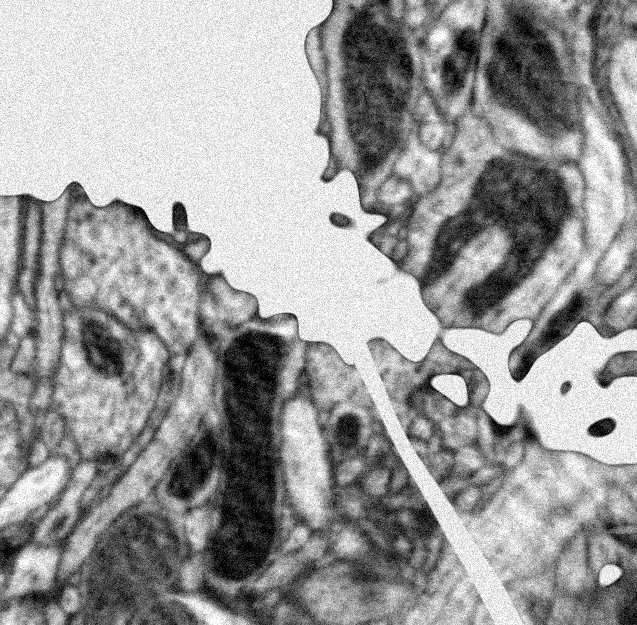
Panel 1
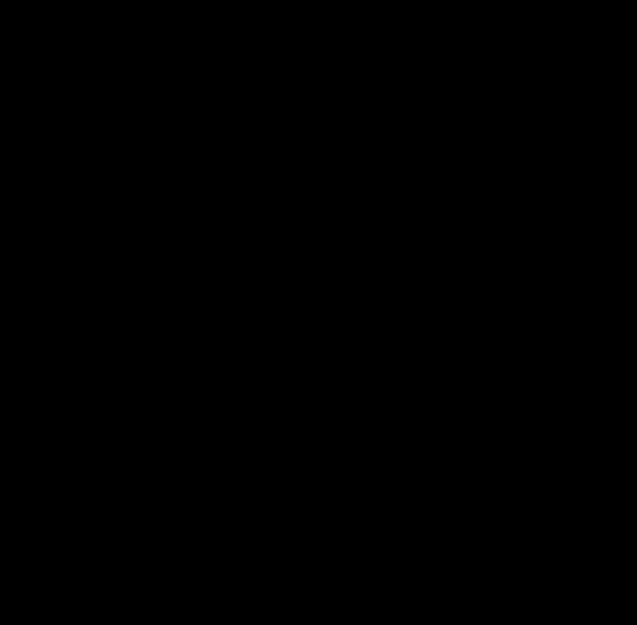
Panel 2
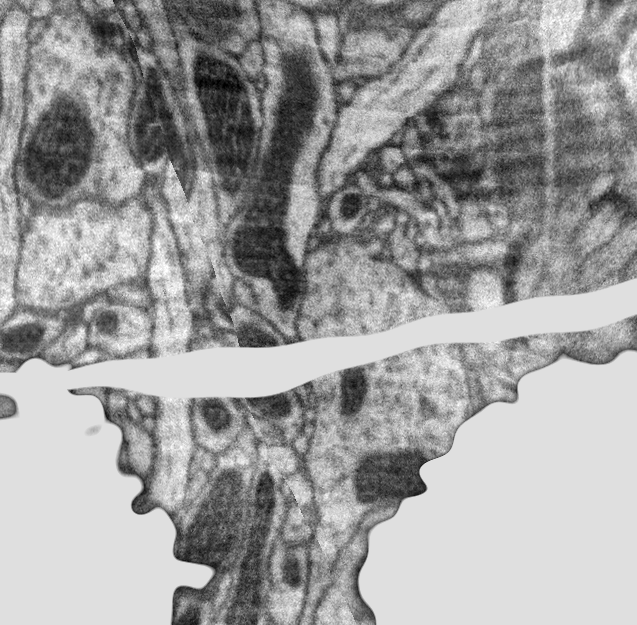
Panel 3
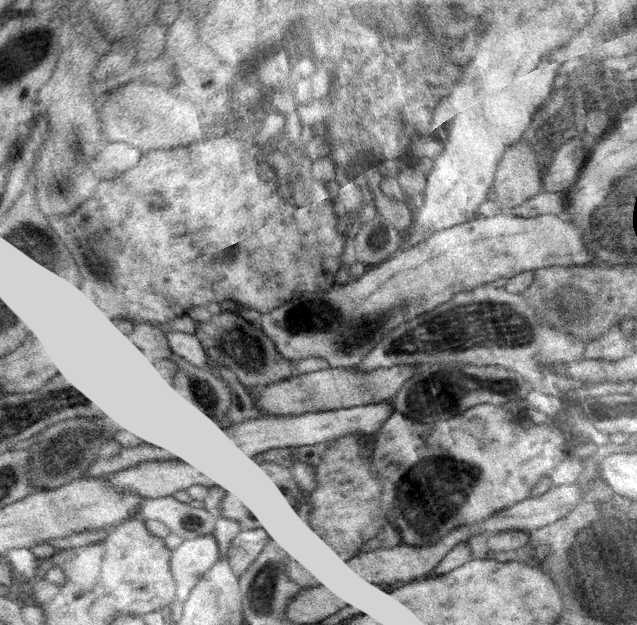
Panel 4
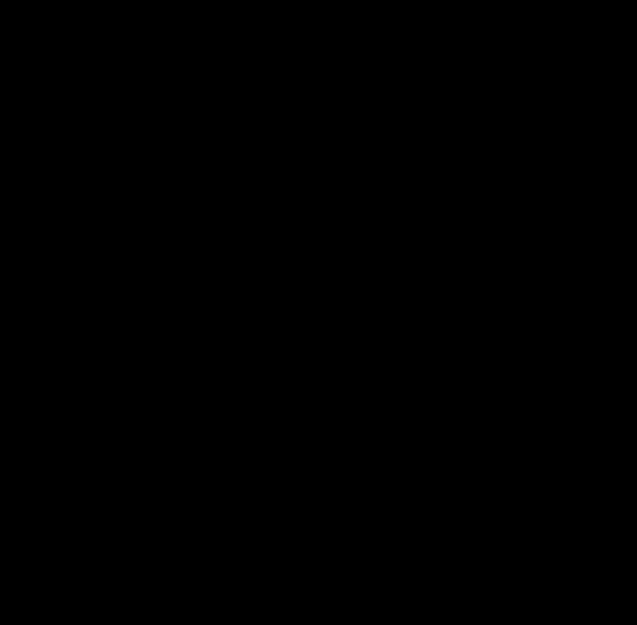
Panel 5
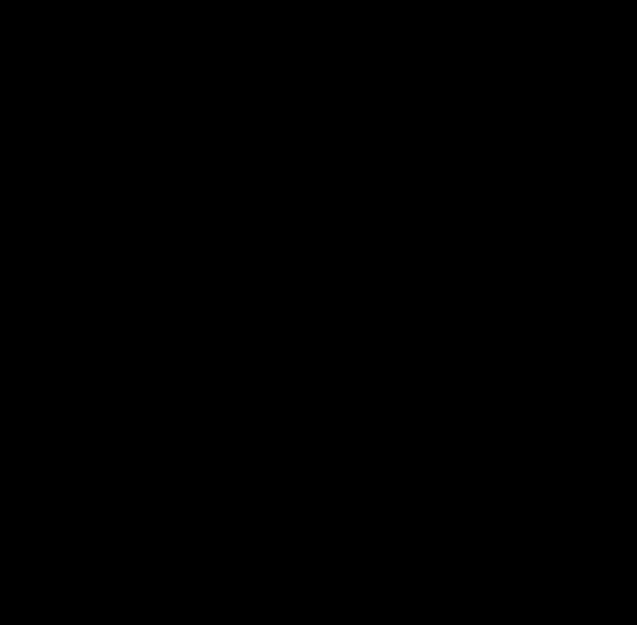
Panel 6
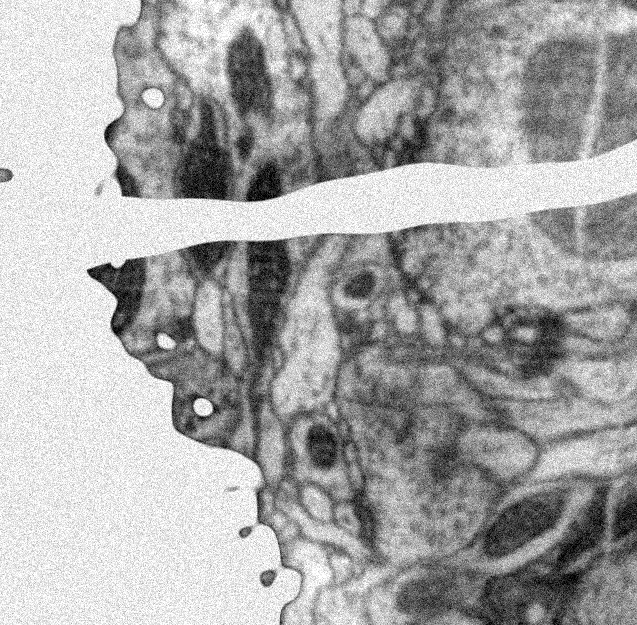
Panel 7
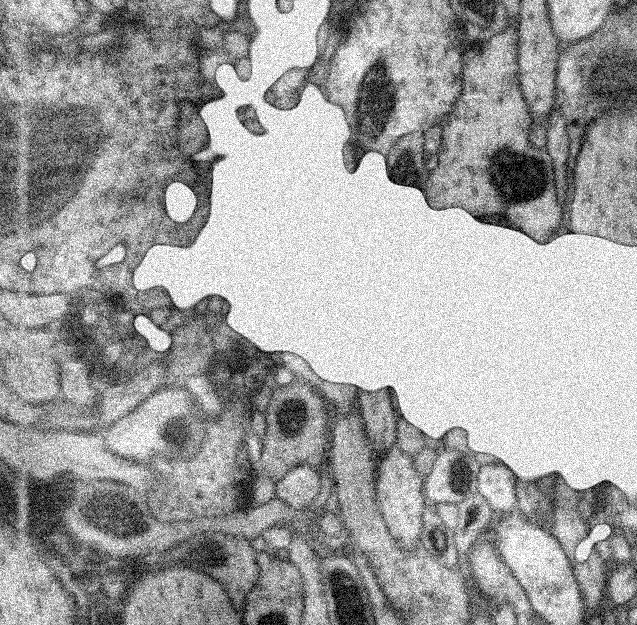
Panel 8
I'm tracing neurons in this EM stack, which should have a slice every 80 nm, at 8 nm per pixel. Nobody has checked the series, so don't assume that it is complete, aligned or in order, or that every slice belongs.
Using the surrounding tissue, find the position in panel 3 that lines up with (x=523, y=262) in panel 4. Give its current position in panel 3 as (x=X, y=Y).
(x=270, y=49)

